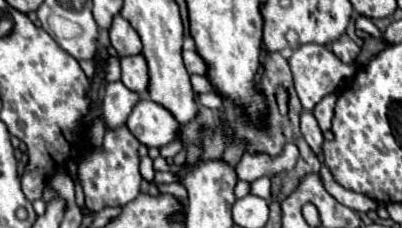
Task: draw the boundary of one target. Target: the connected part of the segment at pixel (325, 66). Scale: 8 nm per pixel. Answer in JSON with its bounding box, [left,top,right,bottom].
[289,43,357,111]

